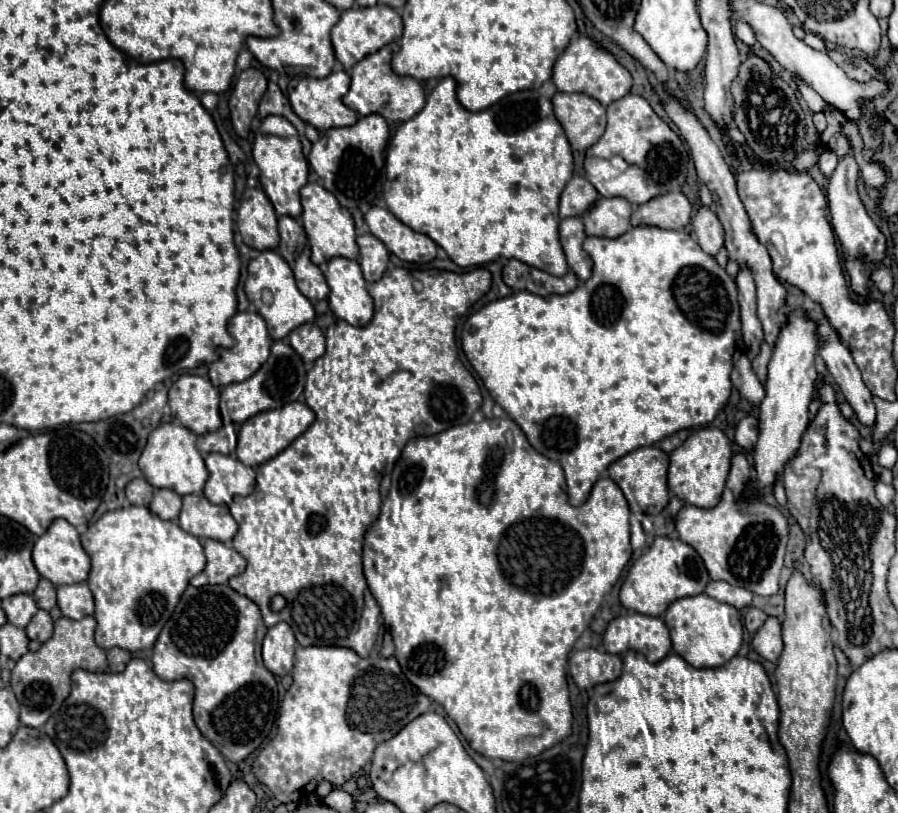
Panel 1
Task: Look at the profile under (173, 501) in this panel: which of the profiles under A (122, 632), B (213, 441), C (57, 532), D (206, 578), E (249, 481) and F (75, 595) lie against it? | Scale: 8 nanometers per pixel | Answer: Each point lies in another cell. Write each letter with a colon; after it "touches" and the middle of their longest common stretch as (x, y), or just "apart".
A: touches (159, 517)
B: apart
C: apart
D: apart
E: apart
F: apart

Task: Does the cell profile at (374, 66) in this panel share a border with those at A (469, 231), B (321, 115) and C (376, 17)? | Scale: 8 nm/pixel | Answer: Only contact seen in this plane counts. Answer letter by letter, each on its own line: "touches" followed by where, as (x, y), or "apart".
A: touches (416, 112)
B: touches (345, 93)
C: touches (369, 54)

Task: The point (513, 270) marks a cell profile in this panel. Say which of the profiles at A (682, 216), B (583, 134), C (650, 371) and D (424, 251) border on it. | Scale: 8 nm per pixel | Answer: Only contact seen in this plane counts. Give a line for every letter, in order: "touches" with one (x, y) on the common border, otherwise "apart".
A: apart
B: apart
C: touches (548, 294)
D: apart

